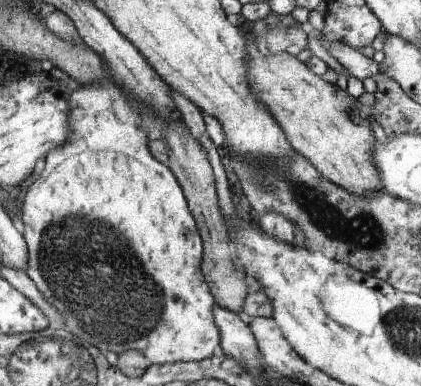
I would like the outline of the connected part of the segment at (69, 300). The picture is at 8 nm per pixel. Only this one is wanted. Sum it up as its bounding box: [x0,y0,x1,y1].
[22,79,221,364]

